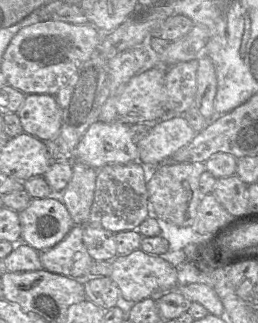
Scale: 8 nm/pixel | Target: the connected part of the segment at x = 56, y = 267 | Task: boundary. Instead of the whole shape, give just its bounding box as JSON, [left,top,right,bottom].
[40,226,93,278]

